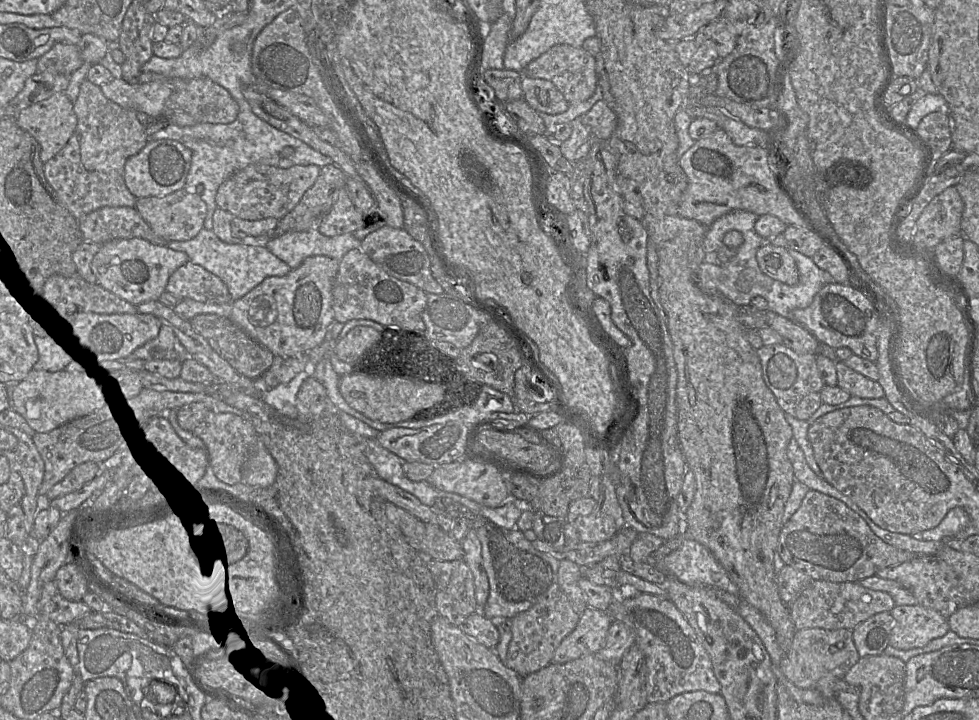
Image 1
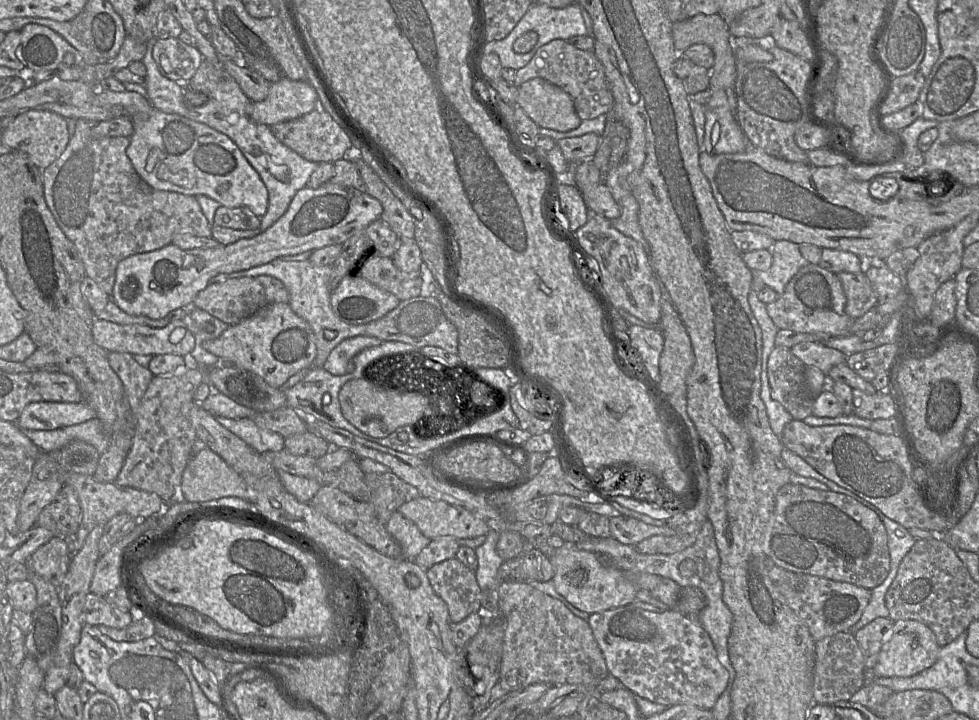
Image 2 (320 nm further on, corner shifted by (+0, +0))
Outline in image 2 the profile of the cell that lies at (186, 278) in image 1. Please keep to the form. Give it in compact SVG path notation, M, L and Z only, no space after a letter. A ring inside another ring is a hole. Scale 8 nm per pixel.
M261 275L211 282L196 295L192 307L204 310L232 326L251 317L268 304L289 302L290 295L283 282L272 276Z

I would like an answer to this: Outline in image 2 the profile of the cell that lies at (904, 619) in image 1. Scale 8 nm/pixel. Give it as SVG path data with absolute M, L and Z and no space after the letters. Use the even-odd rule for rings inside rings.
M898 620L883 643L877 663L870 671L876 677L910 677L932 666L937 660L940 646L935 634L925 624L916 620Z

